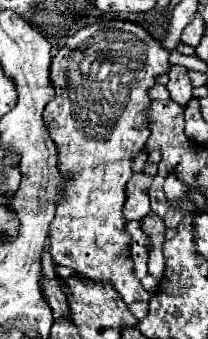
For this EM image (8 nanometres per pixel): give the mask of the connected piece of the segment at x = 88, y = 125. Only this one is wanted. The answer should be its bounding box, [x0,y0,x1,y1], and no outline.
[45,20,171,320]

